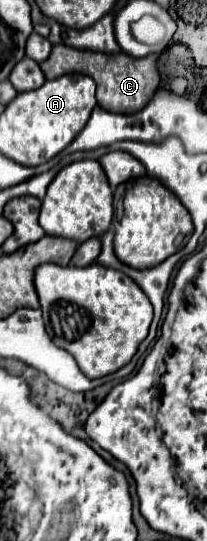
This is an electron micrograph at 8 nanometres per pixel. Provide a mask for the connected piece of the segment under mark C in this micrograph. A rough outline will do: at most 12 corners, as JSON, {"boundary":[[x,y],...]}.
{"boundary":[[53,45],[47,79],[91,75],[99,107],[137,113],[159,87],[157,57]]}

